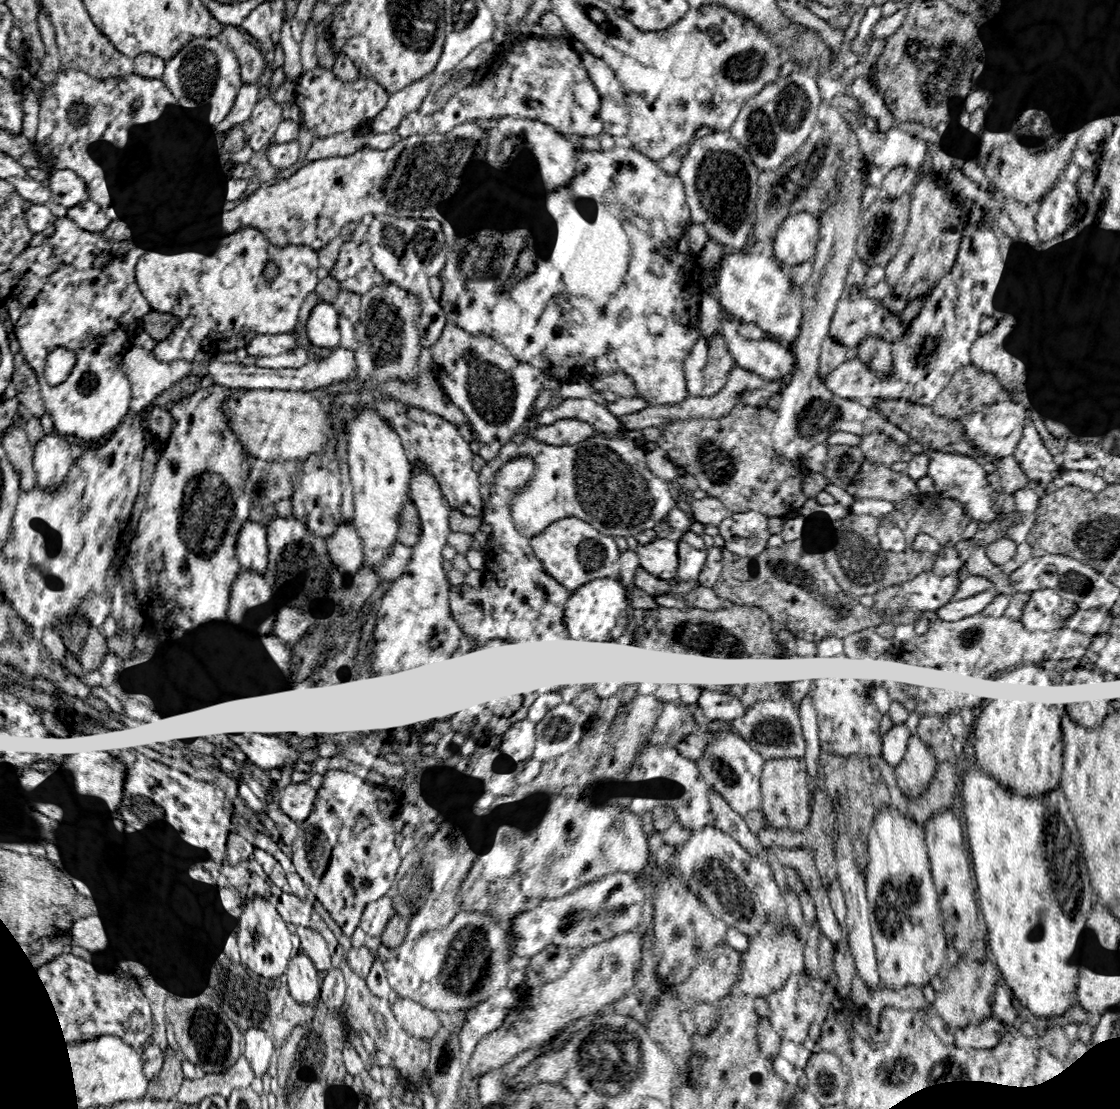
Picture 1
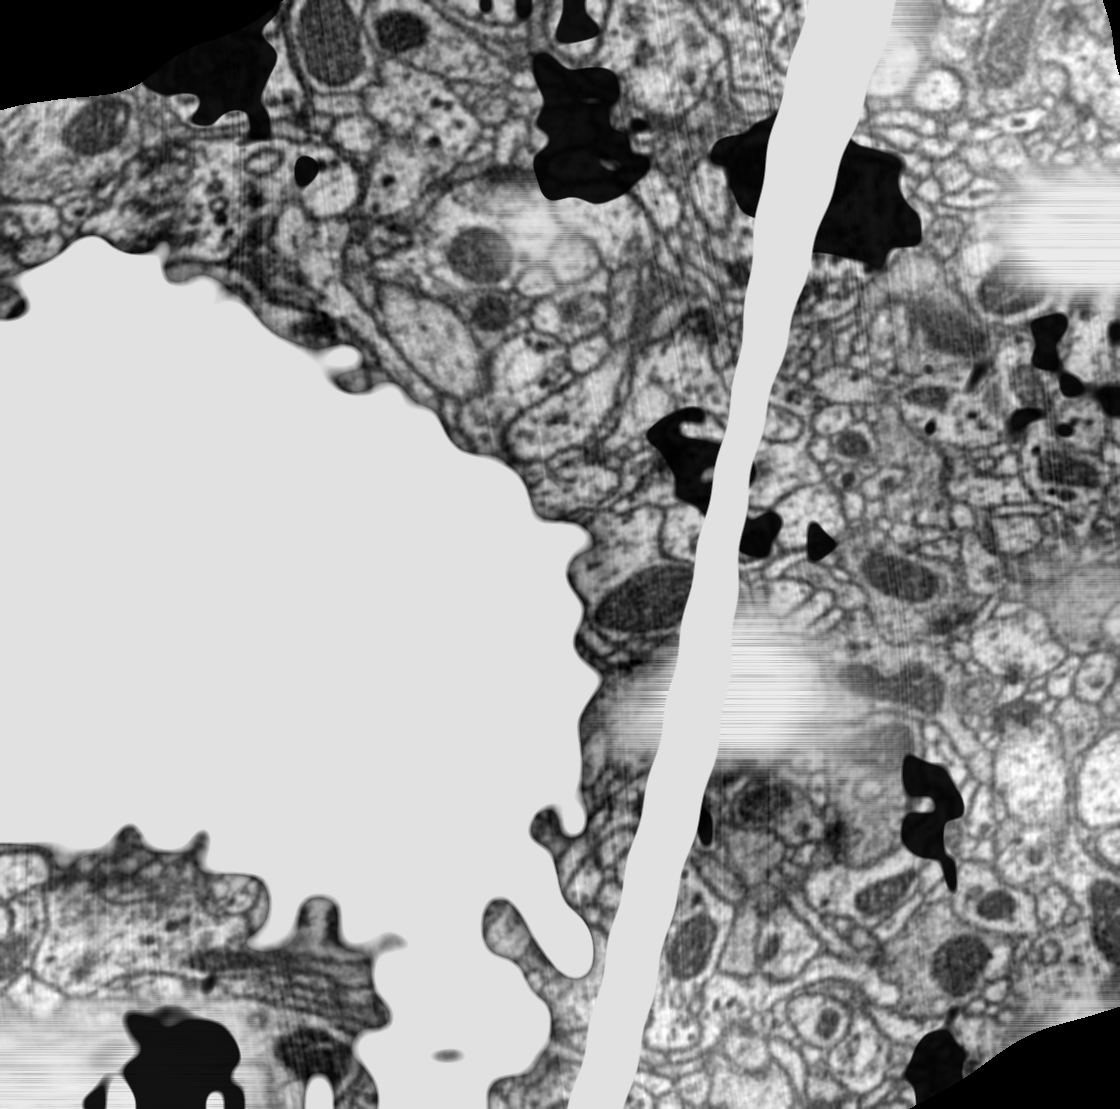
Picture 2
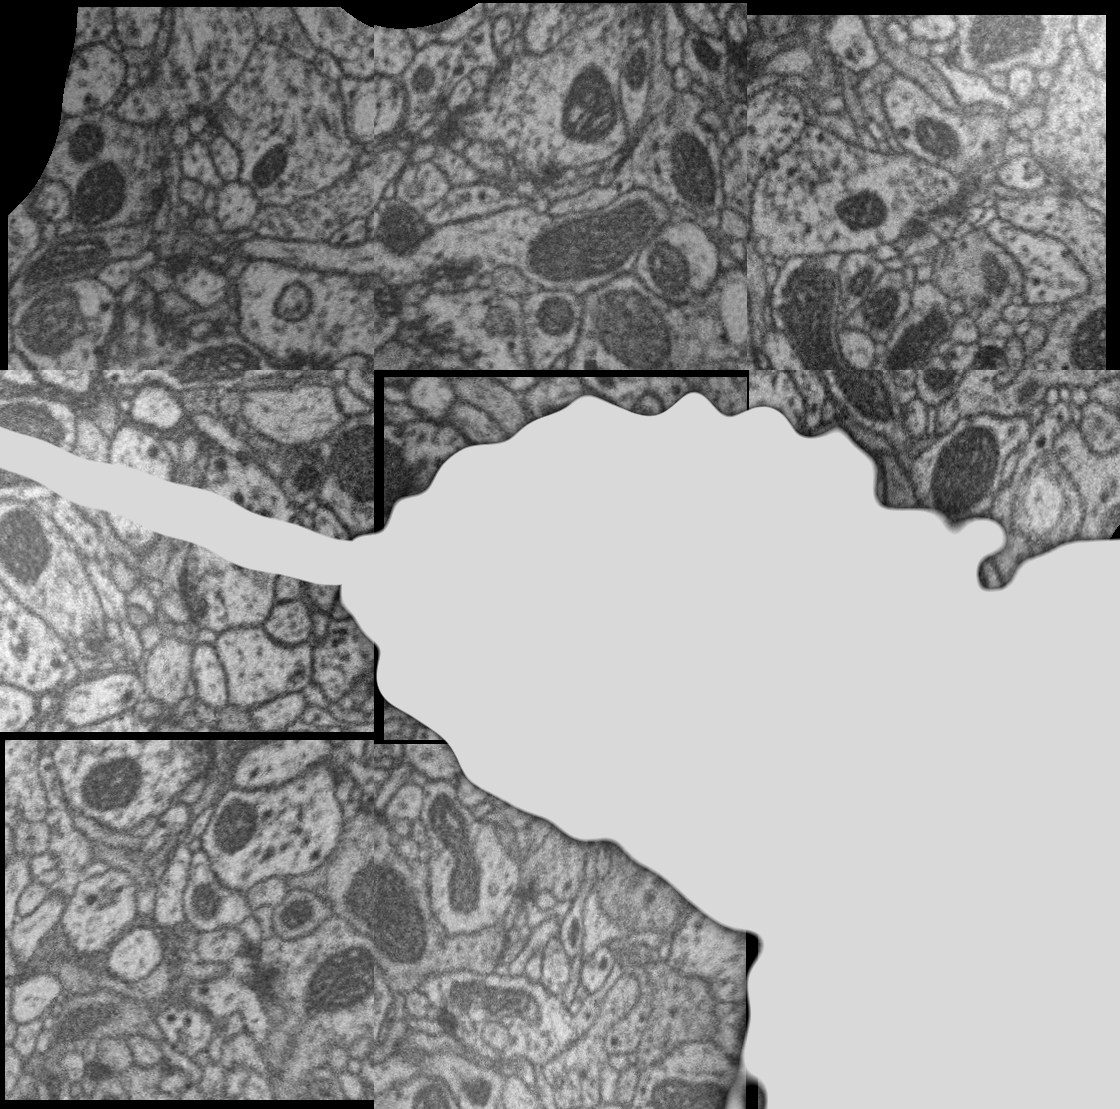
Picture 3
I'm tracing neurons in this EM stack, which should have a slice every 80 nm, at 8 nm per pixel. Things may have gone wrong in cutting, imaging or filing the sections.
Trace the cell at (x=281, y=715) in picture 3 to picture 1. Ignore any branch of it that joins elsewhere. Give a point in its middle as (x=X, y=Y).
(x=264, y=751)

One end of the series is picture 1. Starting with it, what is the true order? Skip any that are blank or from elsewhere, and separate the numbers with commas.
1, 2, 3

